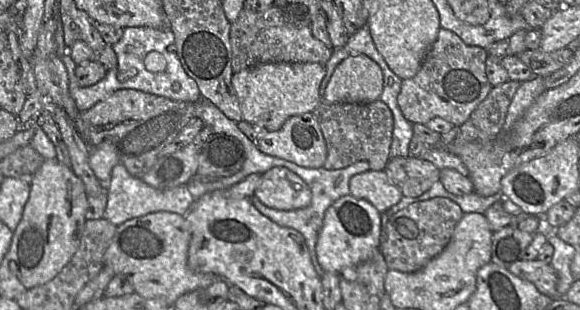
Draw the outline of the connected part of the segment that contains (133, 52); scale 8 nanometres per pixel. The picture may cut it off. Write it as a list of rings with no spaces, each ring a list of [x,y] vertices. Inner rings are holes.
[[[127,27],[121,39],[113,45],[117,55],[117,66],[107,72],[107,75],[95,85],[81,87],[75,78],[76,64],[68,54],[60,54],[66,66],[69,77],[69,93],[79,111],[86,111],[95,104],[107,99],[109,96],[122,89],[135,89],[145,93],[166,97],[175,101],[198,102],[201,94],[197,83],[187,75],[174,50],[168,46],[174,45],[174,34],[168,29],[151,27]],[[150,52],[161,53],[166,60],[166,68],[157,73],[148,71],[144,65],[144,58]]]

